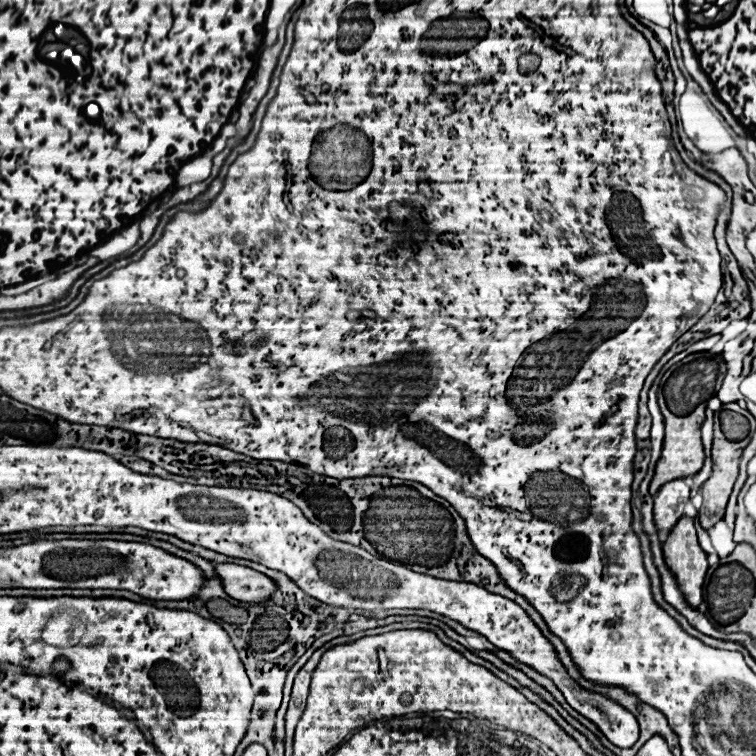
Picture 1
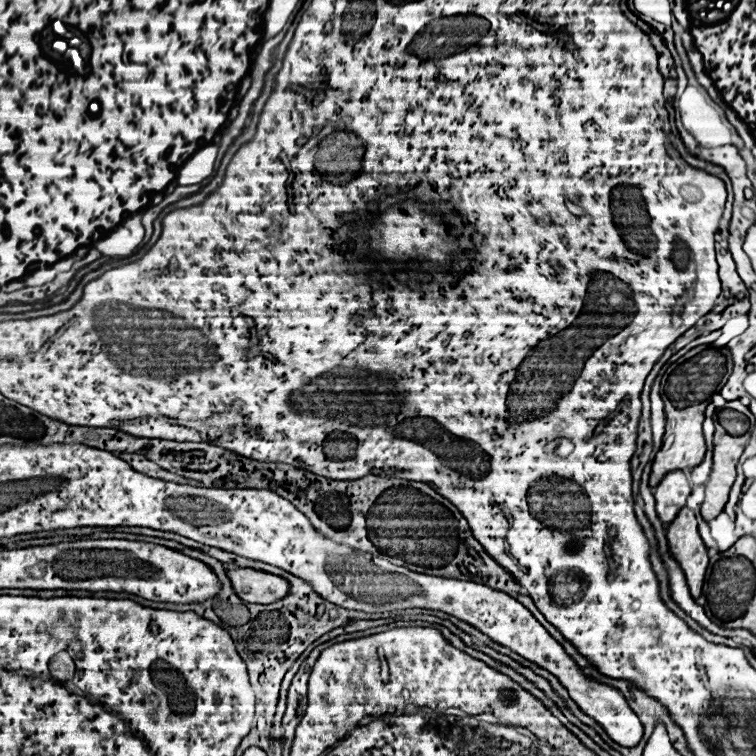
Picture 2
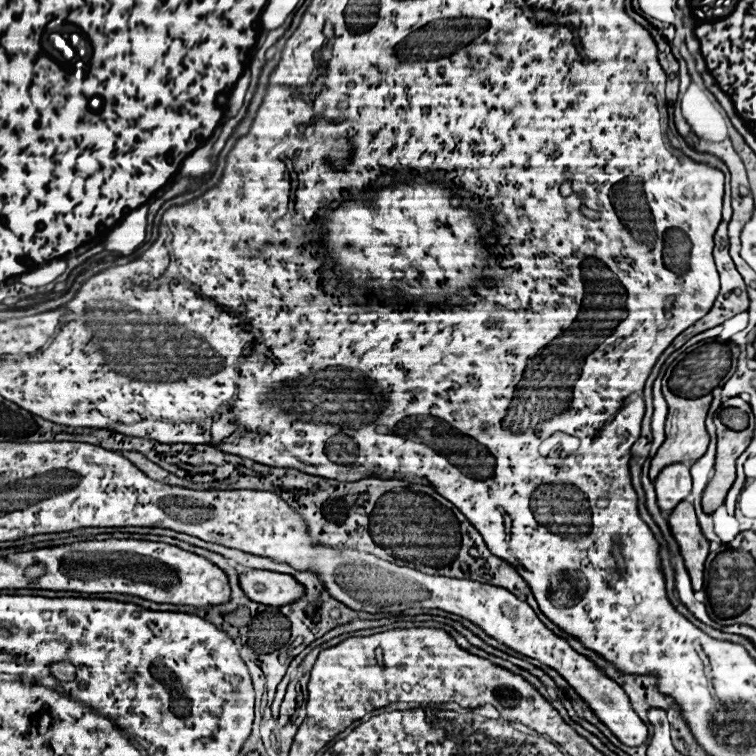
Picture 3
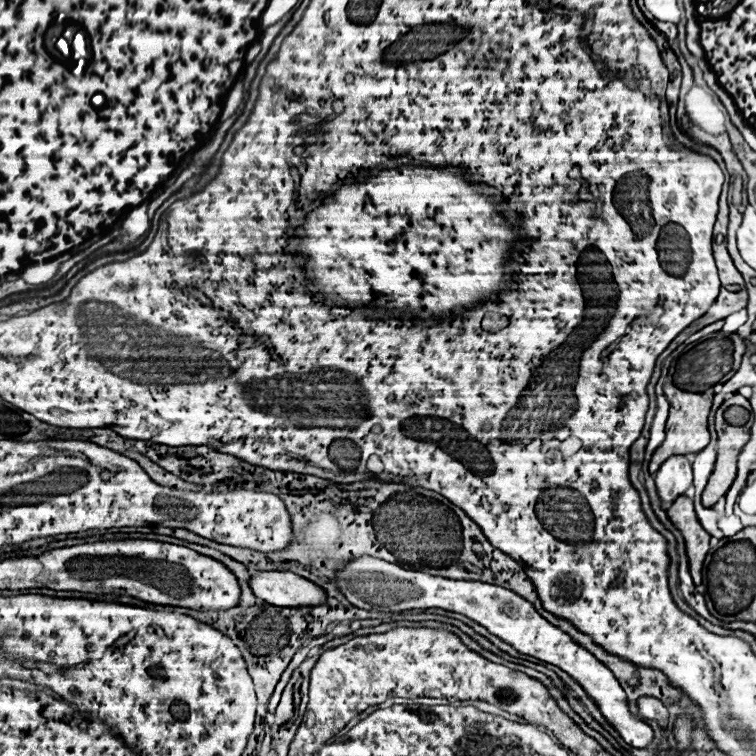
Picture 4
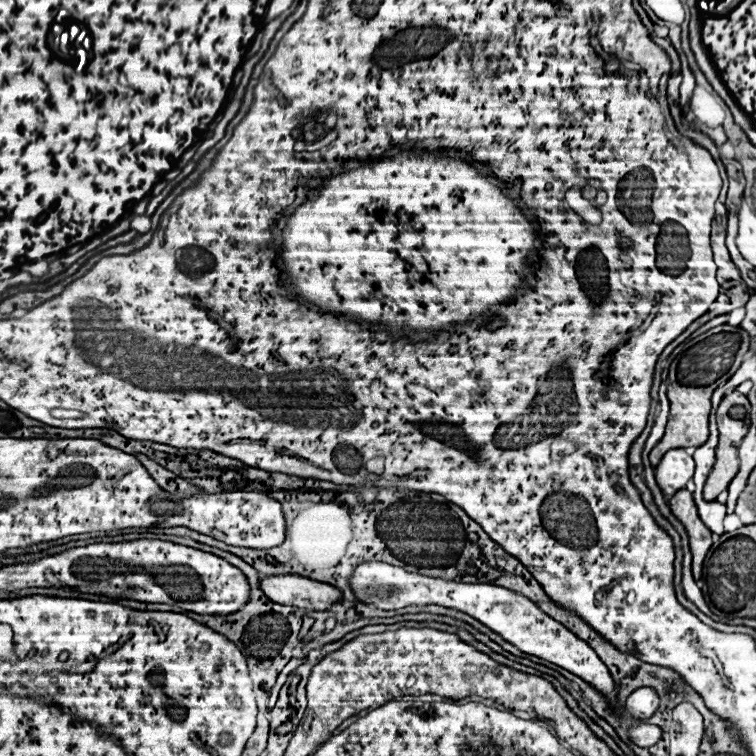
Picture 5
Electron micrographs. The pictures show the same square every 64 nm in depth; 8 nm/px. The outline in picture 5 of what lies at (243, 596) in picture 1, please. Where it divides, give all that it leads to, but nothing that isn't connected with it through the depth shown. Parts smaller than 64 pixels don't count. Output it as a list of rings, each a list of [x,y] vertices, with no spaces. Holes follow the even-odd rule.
[[[294,574],[262,576],[260,588],[270,600],[276,600],[278,604],[294,606],[294,608],[328,610],[342,600],[340,588],[332,584],[300,578]]]

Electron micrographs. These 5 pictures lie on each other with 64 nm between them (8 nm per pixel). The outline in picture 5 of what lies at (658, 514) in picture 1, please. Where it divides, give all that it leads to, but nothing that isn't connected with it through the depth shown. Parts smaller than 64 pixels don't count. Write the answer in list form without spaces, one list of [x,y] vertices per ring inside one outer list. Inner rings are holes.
[[[684,448],[668,450],[660,464],[656,466],[656,480],[662,488],[666,500],[672,498],[672,492],[678,492],[694,476],[694,460]]]

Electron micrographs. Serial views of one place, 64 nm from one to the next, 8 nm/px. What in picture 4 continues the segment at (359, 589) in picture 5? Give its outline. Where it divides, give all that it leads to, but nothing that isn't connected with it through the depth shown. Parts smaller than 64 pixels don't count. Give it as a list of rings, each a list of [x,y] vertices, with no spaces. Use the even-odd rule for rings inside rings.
[[[360,556],[350,560],[338,578],[340,578],[338,588],[344,592],[344,596],[354,606],[364,610],[400,612],[410,608],[444,608],[472,618],[474,622],[488,628],[490,634],[502,638],[506,644],[512,644],[518,652],[550,662],[562,668],[564,672],[568,672],[574,680],[578,680],[580,686],[588,692],[588,696],[598,704],[606,720],[620,732],[620,736],[630,746],[646,748],[648,744],[652,744],[654,740],[652,726],[638,720],[628,710],[628,700],[624,696],[624,690],[620,688],[612,672],[604,664],[600,664],[600,660],[596,660],[594,654],[590,654],[580,644],[576,644],[566,632],[562,632],[558,626],[552,626],[546,618],[542,618],[536,612],[536,608],[516,592],[486,582],[448,580],[440,576],[430,576],[418,570],[406,570],[398,564],[384,562],[372,556]]]

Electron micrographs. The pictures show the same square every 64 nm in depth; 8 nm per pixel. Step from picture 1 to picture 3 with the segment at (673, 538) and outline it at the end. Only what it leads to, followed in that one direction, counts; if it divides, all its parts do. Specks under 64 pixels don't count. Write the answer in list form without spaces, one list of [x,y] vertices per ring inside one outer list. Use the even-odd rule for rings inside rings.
[[[682,500],[670,512],[668,522],[670,522],[676,542],[680,544],[688,574],[692,578],[692,586],[694,586],[694,590],[700,590],[702,582],[704,582],[704,562],[706,562],[706,556],[710,550],[708,550],[708,540],[698,526],[694,506],[690,502]]]

